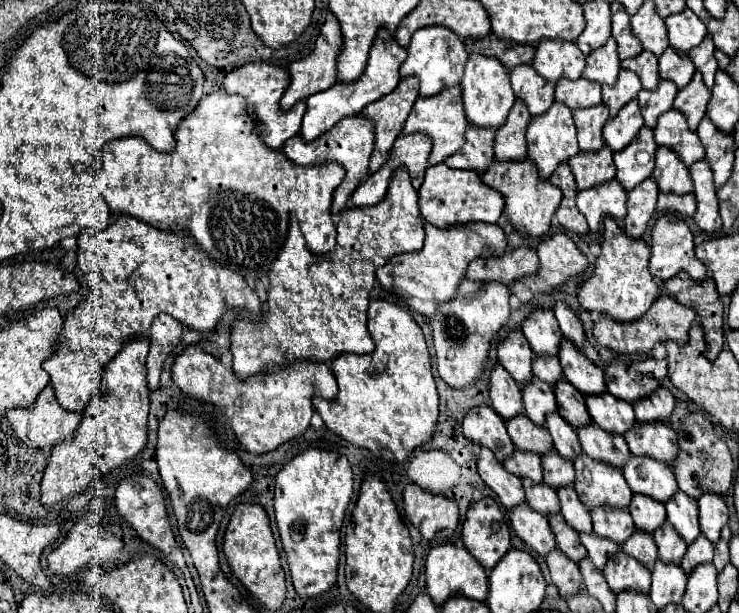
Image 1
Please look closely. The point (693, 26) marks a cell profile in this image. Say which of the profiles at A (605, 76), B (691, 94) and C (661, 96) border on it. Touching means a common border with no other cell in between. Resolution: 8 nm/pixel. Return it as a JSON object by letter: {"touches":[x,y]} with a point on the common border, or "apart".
{"A":"apart","B":"apart","C":"apart"}

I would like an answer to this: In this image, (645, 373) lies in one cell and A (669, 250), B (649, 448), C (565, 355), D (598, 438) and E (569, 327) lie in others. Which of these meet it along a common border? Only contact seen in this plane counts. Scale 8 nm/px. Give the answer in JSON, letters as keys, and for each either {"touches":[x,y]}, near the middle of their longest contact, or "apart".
{"A":"apart","B":"apart","C":{"touches":[603,378]},"D":"apart","E":"apart"}

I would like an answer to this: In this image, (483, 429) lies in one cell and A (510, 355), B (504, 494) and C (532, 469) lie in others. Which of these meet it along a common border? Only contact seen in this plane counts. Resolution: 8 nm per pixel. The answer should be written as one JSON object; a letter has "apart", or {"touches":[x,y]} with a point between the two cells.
{"A":"apart","B":{"touches":[492,452]},"C":{"touches":[508,456]}}

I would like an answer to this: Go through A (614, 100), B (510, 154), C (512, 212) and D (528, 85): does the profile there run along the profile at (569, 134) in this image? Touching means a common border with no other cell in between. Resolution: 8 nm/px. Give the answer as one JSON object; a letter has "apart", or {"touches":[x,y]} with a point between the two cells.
{"A":"apart","B":{"touches":[525,136]},"C":{"touches":[537,168]},"D":{"touches":[545,111]}}

